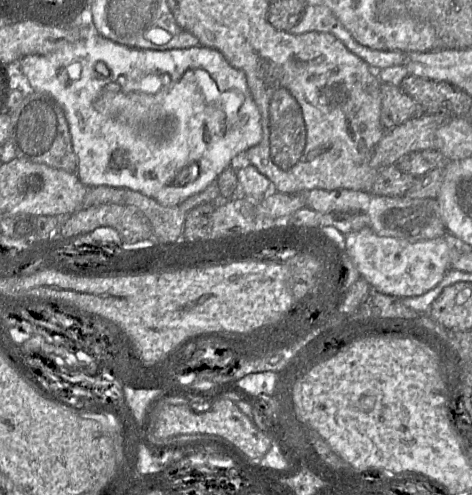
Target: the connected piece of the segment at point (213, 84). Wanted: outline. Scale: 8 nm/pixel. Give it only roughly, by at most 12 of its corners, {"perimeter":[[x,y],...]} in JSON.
{"perimeter":[[90,32],[19,68],[77,176],[164,206],[263,137],[210,47]]}

